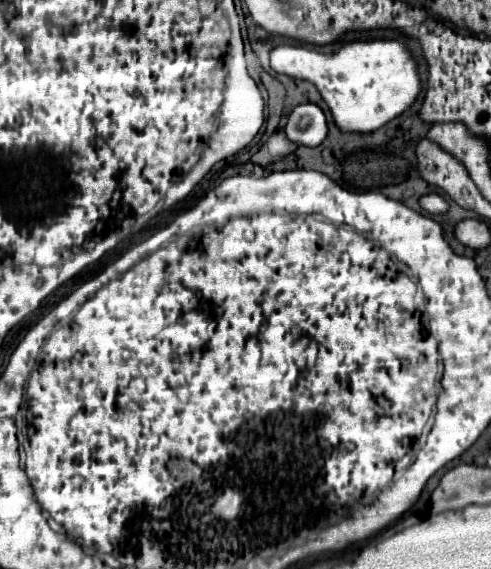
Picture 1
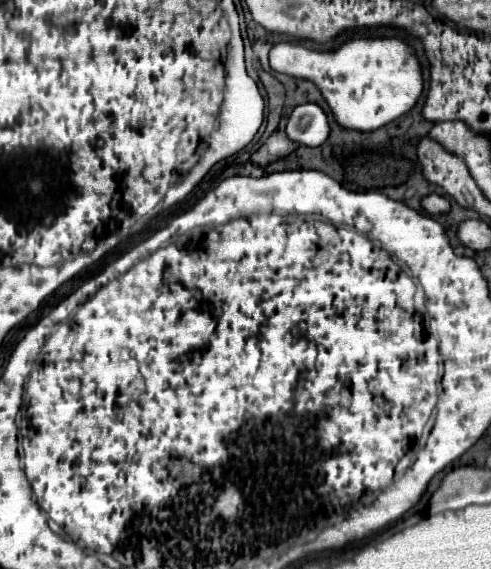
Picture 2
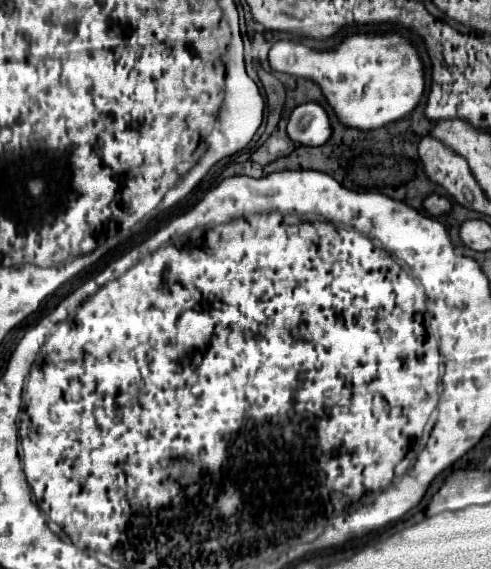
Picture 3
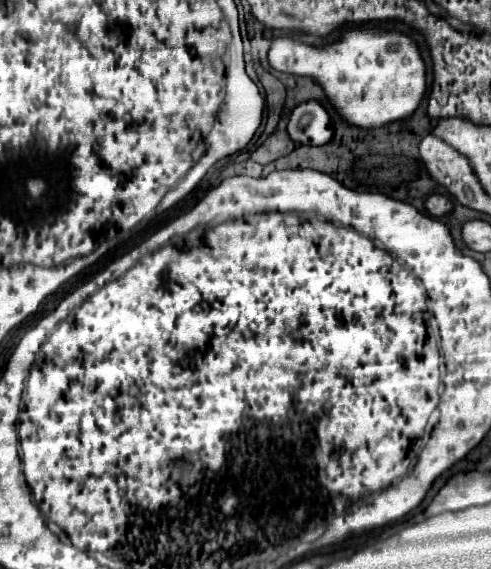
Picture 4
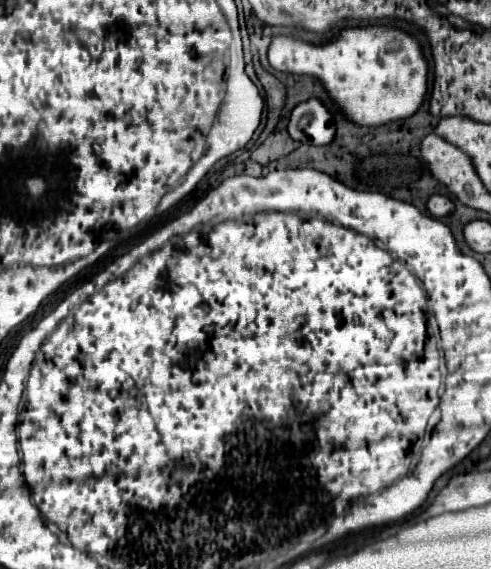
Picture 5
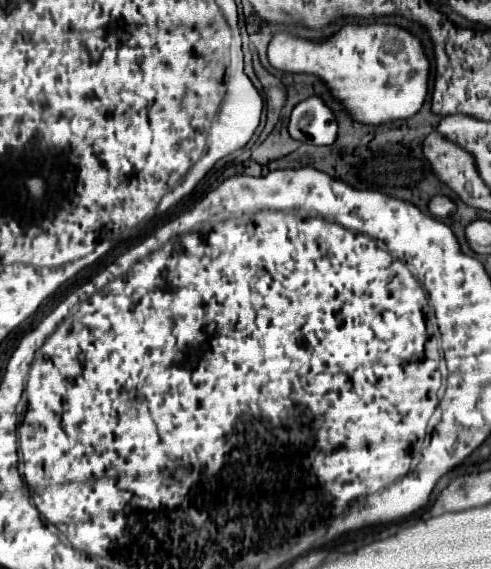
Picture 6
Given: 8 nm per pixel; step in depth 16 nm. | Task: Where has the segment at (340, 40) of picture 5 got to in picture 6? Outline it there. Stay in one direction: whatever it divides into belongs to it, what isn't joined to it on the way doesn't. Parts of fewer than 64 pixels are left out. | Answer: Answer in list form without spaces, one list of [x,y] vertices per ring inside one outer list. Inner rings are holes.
[[[344,24],[336,34],[314,42],[292,34],[274,34],[268,60],[280,72],[304,72],[322,78],[356,122],[384,124],[412,118],[428,96],[430,60],[424,44],[410,30],[394,24]]]

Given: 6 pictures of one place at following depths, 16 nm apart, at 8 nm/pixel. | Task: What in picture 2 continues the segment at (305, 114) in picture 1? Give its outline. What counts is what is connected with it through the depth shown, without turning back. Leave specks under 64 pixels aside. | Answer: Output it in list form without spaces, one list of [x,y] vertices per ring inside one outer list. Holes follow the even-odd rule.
[[[314,102],[300,104],[292,110],[286,132],[292,142],[304,146],[320,146],[330,136],[326,112]]]

